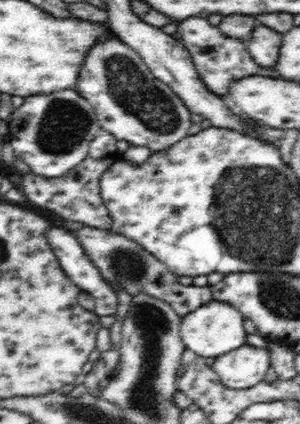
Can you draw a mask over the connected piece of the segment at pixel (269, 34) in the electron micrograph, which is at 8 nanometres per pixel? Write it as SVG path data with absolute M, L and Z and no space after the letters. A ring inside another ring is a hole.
M258 24L246 40L246 47L256 64L262 68L274 68L278 60L280 40L282 36L278 32Z

